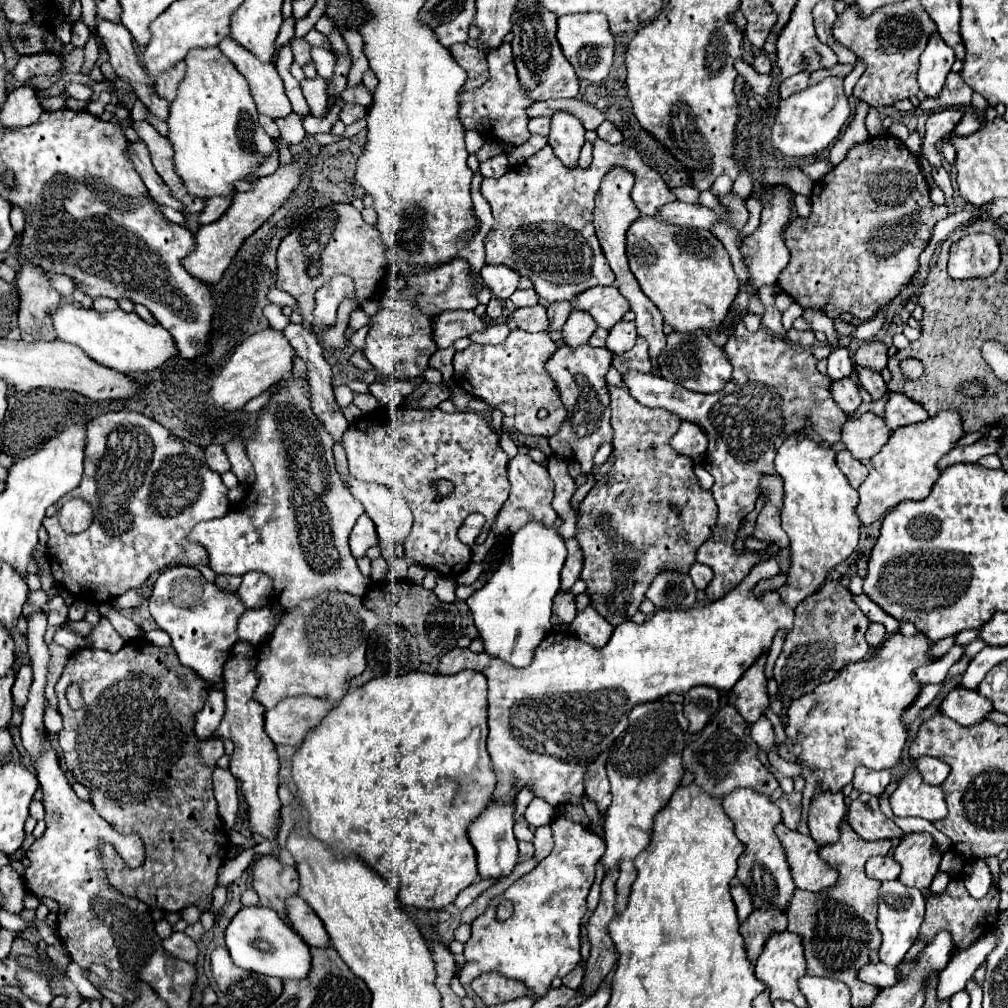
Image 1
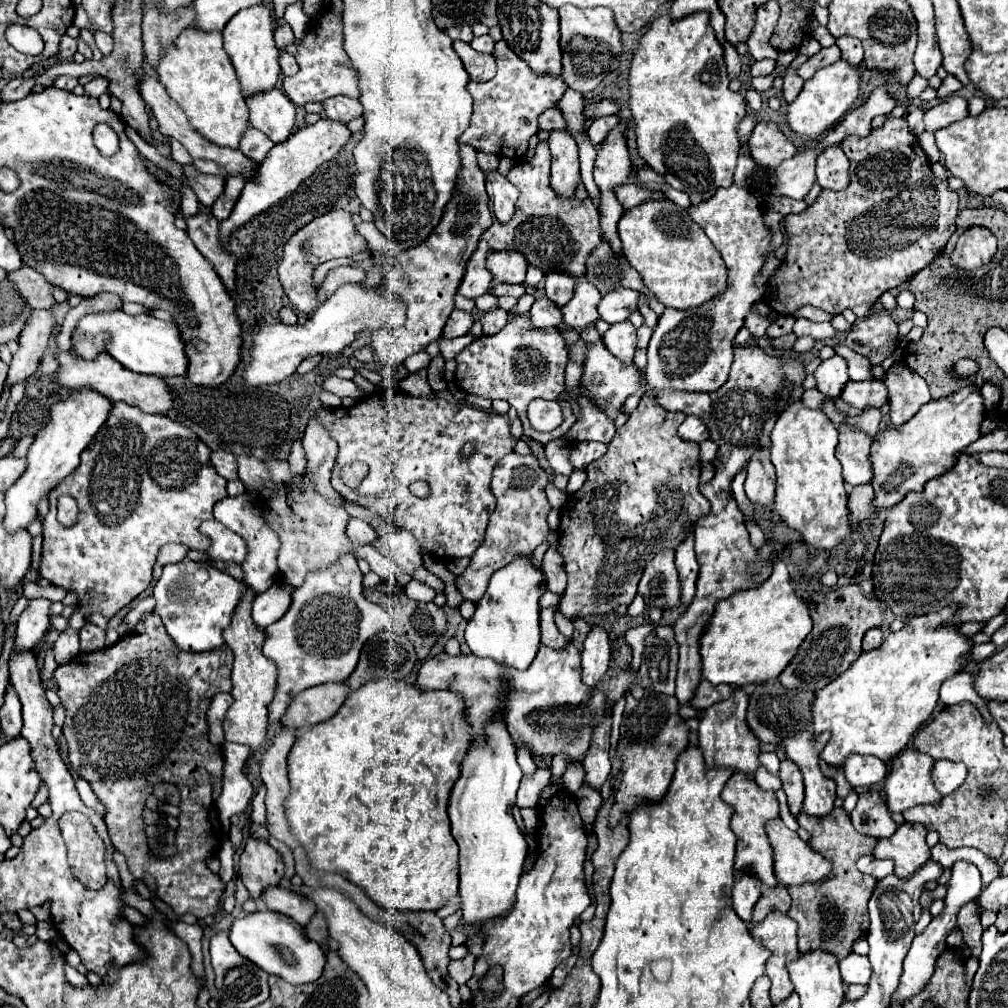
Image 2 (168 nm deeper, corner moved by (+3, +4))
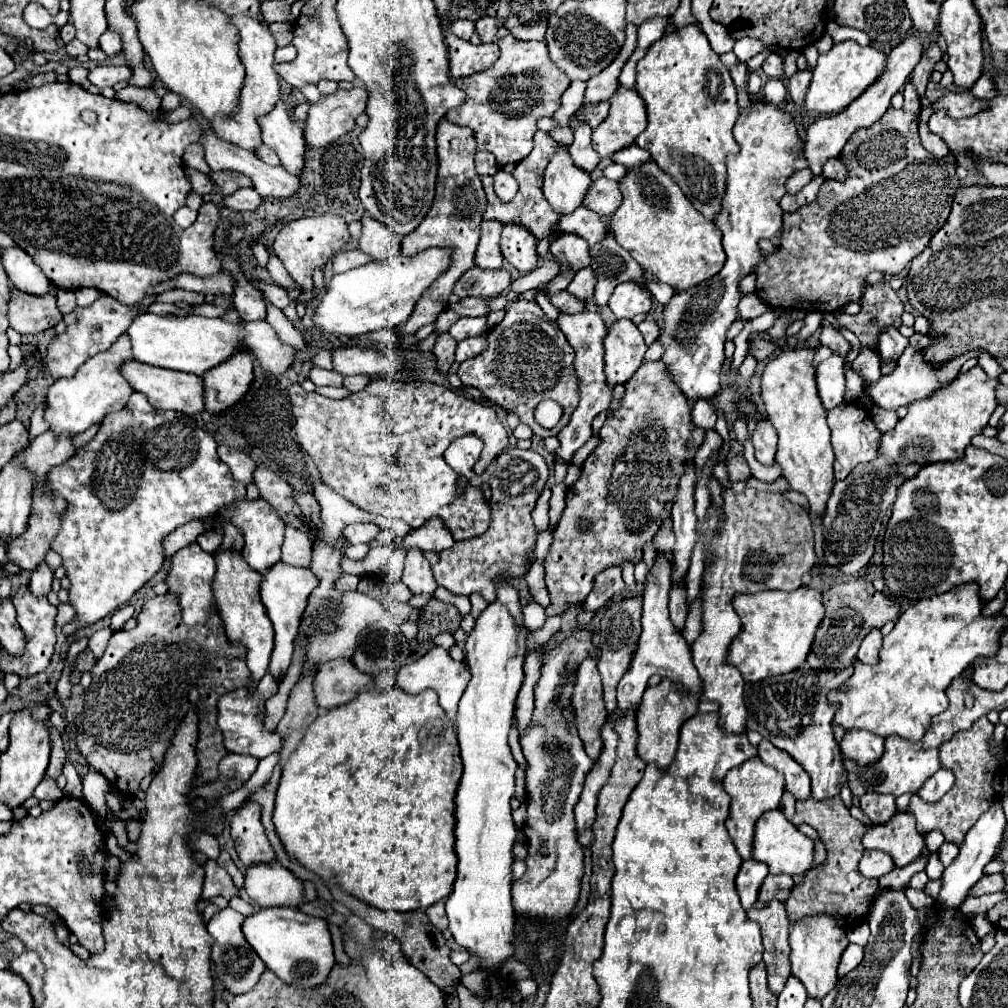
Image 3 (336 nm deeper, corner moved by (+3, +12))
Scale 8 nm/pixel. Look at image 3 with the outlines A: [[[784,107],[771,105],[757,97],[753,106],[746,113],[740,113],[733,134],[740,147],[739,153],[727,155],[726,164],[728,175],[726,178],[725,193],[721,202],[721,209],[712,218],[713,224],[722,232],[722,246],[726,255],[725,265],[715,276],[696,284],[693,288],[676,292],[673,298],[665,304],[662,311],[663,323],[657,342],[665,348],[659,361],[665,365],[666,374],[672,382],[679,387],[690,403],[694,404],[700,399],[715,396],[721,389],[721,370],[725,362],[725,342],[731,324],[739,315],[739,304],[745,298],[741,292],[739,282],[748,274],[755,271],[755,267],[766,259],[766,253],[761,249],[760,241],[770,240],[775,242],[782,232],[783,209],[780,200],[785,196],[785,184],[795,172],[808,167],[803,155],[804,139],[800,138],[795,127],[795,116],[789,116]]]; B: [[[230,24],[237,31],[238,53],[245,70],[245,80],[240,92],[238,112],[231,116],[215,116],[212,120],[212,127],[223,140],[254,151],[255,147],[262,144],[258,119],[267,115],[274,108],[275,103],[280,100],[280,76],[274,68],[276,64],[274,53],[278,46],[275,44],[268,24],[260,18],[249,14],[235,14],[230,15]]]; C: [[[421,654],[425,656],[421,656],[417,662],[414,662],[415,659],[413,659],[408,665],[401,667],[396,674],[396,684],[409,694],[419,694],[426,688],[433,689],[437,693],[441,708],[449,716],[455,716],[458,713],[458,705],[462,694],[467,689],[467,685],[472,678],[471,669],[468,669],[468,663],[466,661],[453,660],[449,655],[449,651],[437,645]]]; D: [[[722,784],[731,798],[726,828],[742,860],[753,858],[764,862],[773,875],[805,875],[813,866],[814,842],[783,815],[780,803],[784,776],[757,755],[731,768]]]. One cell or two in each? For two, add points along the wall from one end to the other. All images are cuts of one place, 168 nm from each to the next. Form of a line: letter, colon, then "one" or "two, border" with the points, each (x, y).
A: one
B: one
C: one
D: two, border (780, 808), (768, 809), (756, 821), (752, 840), (752, 857)

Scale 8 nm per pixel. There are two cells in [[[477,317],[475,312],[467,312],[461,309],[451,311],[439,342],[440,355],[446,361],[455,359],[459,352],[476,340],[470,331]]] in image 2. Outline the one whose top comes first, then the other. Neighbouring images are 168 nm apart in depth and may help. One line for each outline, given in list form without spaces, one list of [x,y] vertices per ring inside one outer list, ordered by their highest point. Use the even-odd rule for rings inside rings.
[[[453,309],[443,328],[442,337],[451,339],[470,333],[477,317],[475,312],[472,313],[461,309]]]
[[[468,333],[458,338],[444,338],[440,337],[439,347],[440,355],[447,361],[455,359],[459,355],[459,352],[467,348],[472,342],[476,340],[473,334]]]

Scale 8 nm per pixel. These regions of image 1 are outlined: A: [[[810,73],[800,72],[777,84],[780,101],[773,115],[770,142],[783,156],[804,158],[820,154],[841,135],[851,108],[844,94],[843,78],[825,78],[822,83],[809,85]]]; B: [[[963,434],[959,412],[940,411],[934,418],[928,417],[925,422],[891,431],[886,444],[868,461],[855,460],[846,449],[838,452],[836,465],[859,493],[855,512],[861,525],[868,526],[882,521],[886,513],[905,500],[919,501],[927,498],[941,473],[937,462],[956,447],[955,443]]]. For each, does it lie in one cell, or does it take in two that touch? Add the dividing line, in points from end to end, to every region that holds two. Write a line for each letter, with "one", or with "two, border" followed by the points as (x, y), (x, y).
A: two, border (809, 85), (796, 93), (780, 99)
B: two, border (864, 462), (867, 476), (857, 489)

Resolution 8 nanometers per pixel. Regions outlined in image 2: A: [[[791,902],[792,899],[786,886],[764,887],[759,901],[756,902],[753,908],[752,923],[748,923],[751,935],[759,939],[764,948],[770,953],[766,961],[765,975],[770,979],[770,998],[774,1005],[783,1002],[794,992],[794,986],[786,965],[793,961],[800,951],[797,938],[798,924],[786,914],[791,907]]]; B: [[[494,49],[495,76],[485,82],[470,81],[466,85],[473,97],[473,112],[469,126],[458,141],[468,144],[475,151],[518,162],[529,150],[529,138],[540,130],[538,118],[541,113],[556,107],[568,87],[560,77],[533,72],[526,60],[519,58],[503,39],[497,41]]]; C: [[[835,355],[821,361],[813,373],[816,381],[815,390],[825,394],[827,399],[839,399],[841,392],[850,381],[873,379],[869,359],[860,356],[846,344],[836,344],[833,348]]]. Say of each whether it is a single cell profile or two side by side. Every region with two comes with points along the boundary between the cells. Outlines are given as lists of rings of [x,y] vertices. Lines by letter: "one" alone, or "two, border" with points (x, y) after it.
A: two, border (785, 913), (774, 910), (762, 920), (752, 923)
B: one
C: two, border (835, 355), (839, 355), (843, 359), (850, 379)

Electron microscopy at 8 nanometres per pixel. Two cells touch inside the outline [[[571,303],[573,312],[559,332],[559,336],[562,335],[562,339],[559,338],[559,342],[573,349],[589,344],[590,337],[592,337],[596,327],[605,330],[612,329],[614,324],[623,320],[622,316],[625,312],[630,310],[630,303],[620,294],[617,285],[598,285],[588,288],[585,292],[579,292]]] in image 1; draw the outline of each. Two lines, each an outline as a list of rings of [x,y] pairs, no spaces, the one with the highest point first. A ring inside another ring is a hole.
[[[617,285],[594,286],[579,292],[572,303],[573,311],[587,312],[597,327],[612,329],[630,310],[630,303],[620,294]]]
[[[573,311],[559,332],[559,336],[562,335],[559,342],[573,349],[585,346],[589,344],[596,327],[597,324],[587,312]]]

